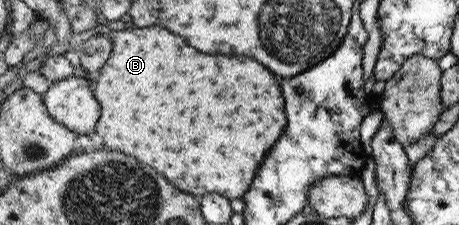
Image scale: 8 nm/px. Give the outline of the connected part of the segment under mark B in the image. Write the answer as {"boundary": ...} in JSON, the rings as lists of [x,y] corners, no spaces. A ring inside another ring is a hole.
{"boundary":[[[163,26],[136,27],[122,32],[106,30],[113,38],[112,60],[96,81],[97,98],[104,106],[98,132],[112,150],[126,152],[166,174],[174,186],[188,194],[215,192],[233,201],[242,198],[264,160],[264,154],[278,140],[286,126],[284,98],[272,72],[246,56],[202,54],[186,44],[182,36]]]}

